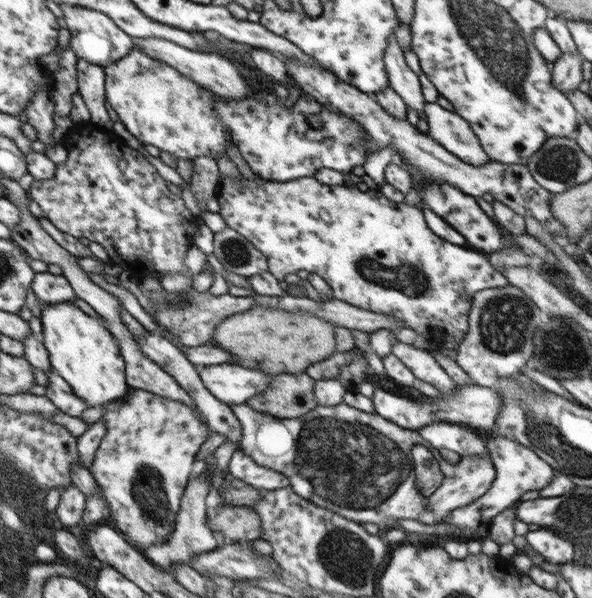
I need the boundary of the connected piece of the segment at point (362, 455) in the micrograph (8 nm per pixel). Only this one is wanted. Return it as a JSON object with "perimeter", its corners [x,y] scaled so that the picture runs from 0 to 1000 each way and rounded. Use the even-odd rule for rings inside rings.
{"perimeter":[[[419,674],[390,677],[390,687],[407,707],[405,751],[444,781],[470,788],[490,801],[495,821],[603,876],[630,875],[644,890],[671,881],[671,870],[693,868],[718,878],[745,876],[765,853],[792,844],[823,824],[838,796],[833,774],[823,764],[779,764],[769,778],[747,768],[742,754],[715,736],[704,721],[677,716],[650,702],[637,691],[615,691],[583,674],[569,679],[537,679],[500,701],[468,701],[454,692],[434,689]],[[711,744],[738,768],[750,799],[745,811],[725,831],[711,828],[703,816],[703,793],[696,768],[696,749]]]}

